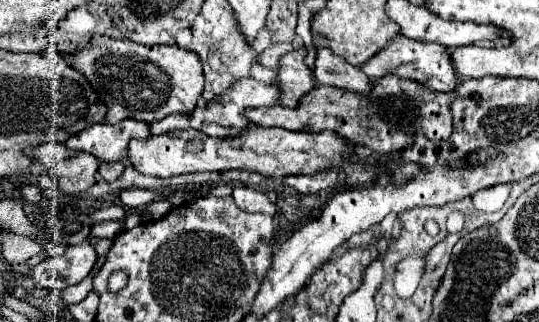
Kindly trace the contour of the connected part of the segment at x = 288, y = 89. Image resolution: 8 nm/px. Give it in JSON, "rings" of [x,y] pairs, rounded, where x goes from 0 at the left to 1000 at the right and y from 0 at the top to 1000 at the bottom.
{"rings":[[[555,149],[521,180],[514,236],[518,236],[518,273],[525,286],[521,298],[525,329],[551,335],[558,304],[584,273],[581,224],[566,199],[566,174],[570,174],[570,155]]]}

